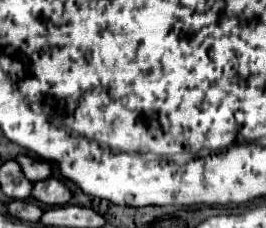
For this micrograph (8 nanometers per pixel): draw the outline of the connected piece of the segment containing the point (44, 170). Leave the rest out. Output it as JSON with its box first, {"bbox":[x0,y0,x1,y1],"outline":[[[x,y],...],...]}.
{"bbox":[17,155,53,181],"outline":[[[19,155],[17,157],[25,177],[29,177],[29,181],[41,181],[41,179],[47,179],[53,175],[53,165],[49,161],[43,161],[43,159],[37,159],[33,155]]]}

